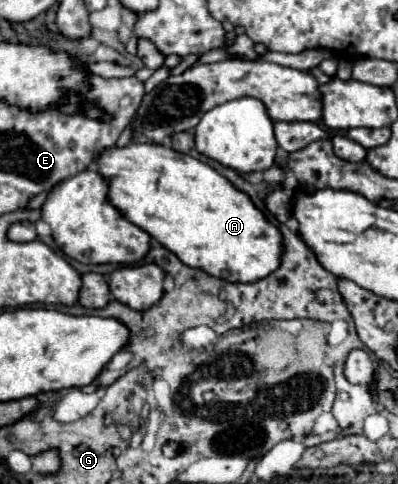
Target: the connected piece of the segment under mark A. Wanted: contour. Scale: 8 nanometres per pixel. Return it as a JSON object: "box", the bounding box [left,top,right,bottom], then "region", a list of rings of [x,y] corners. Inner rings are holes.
{"box":[98,144,282,282],"region":[[[130,144],[104,150],[98,158],[98,172],[110,184],[110,202],[138,228],[148,232],[164,248],[174,252],[186,266],[206,270],[206,274],[226,282],[258,282],[282,262],[282,234],[254,206],[250,196],[232,186],[212,166],[162,144]]]}

